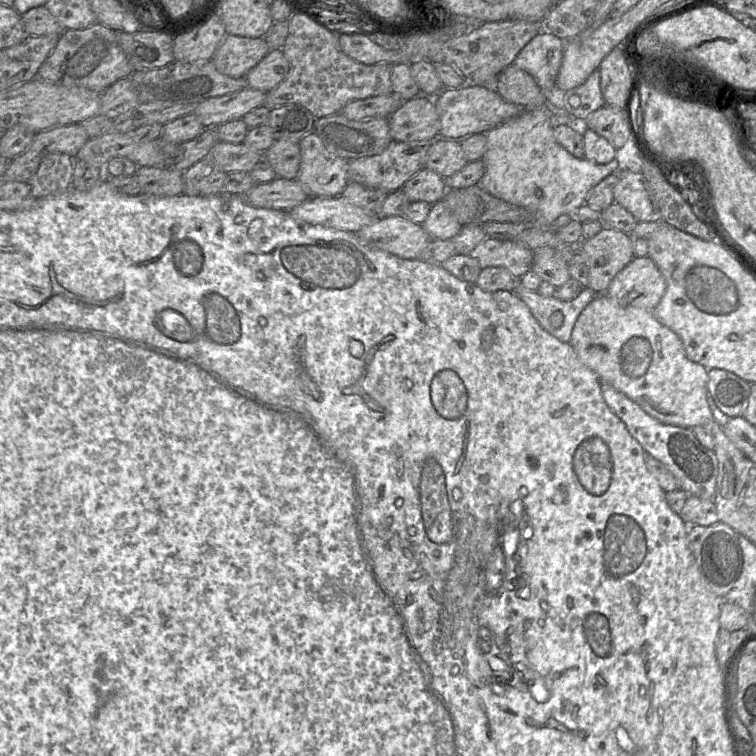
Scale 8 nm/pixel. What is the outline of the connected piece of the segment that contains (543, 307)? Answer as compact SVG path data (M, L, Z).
M520 283L513 292L528 306L532 315L548 333L561 342L569 343L575 322L583 309L598 295L590 287L571 301L564 301L555 296L545 297L537 291L529 291Z

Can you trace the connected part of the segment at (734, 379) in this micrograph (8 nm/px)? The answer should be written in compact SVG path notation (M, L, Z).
M723 369L708 370L707 391L716 406L731 417L742 416L748 406L751 383Z

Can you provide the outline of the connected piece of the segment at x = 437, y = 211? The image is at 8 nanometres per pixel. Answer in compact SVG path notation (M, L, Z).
M442 199L432 205L430 213L421 225L429 234L431 240L451 239L463 227Z

